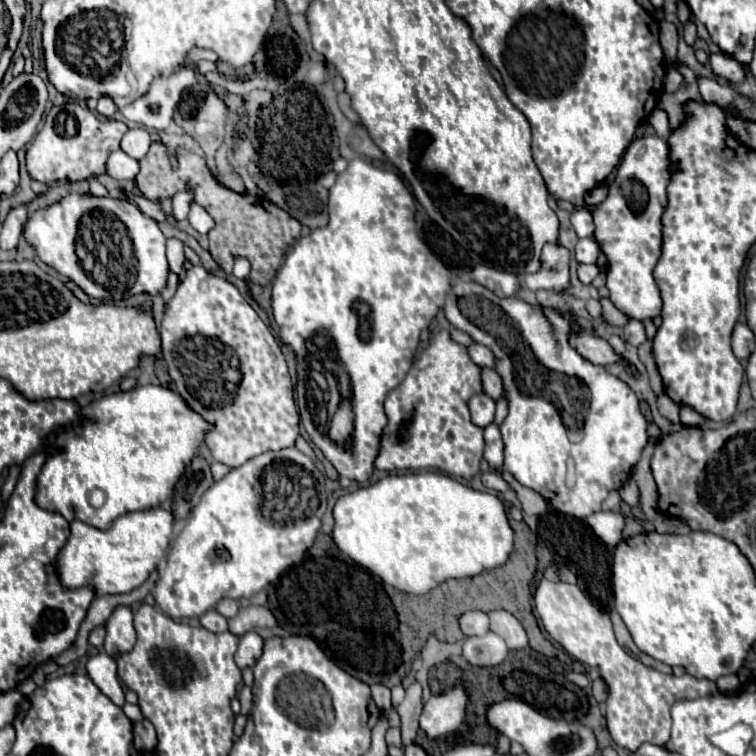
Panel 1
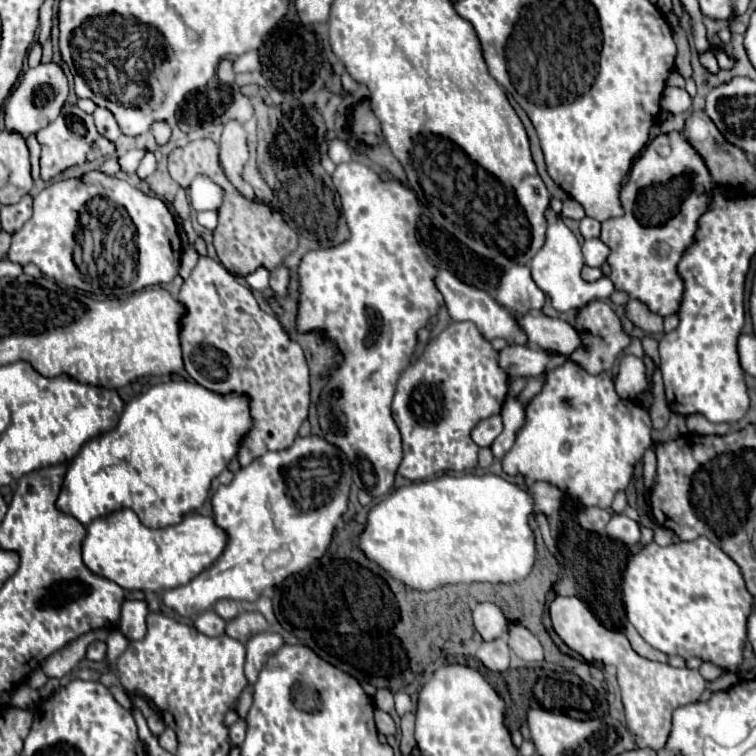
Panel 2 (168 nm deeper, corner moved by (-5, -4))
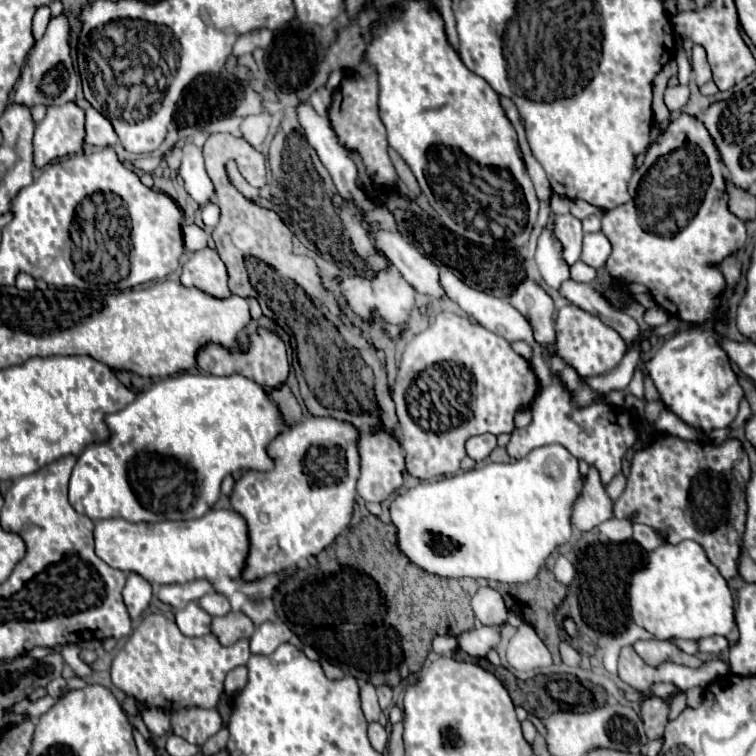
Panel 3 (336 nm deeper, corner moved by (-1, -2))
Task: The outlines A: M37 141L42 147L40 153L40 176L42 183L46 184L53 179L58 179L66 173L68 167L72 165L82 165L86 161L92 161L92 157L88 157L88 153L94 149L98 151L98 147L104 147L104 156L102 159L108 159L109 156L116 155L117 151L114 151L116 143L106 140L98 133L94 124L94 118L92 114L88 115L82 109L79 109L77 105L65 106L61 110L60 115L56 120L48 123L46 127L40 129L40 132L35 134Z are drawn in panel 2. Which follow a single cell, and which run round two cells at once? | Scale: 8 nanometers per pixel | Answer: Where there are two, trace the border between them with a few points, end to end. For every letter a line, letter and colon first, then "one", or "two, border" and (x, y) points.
A: one

